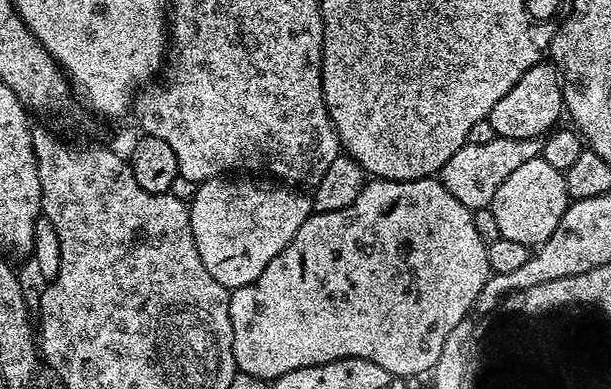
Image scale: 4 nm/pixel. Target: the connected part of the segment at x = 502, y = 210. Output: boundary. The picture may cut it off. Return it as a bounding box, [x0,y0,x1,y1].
[490,156,569,247]

